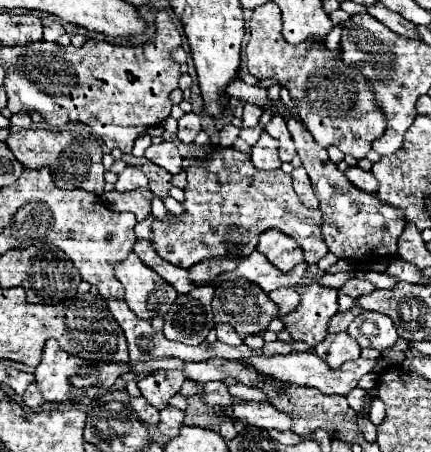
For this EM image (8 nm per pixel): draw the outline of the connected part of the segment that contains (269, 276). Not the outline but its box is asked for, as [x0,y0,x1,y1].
[214,251,306,293]

